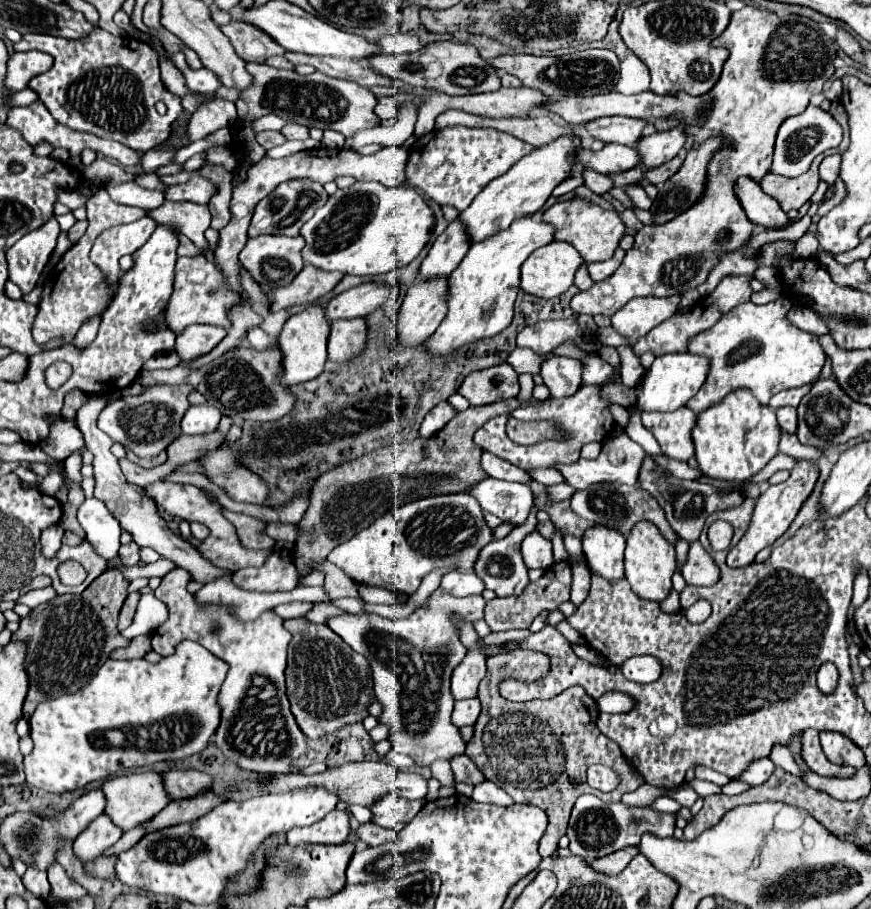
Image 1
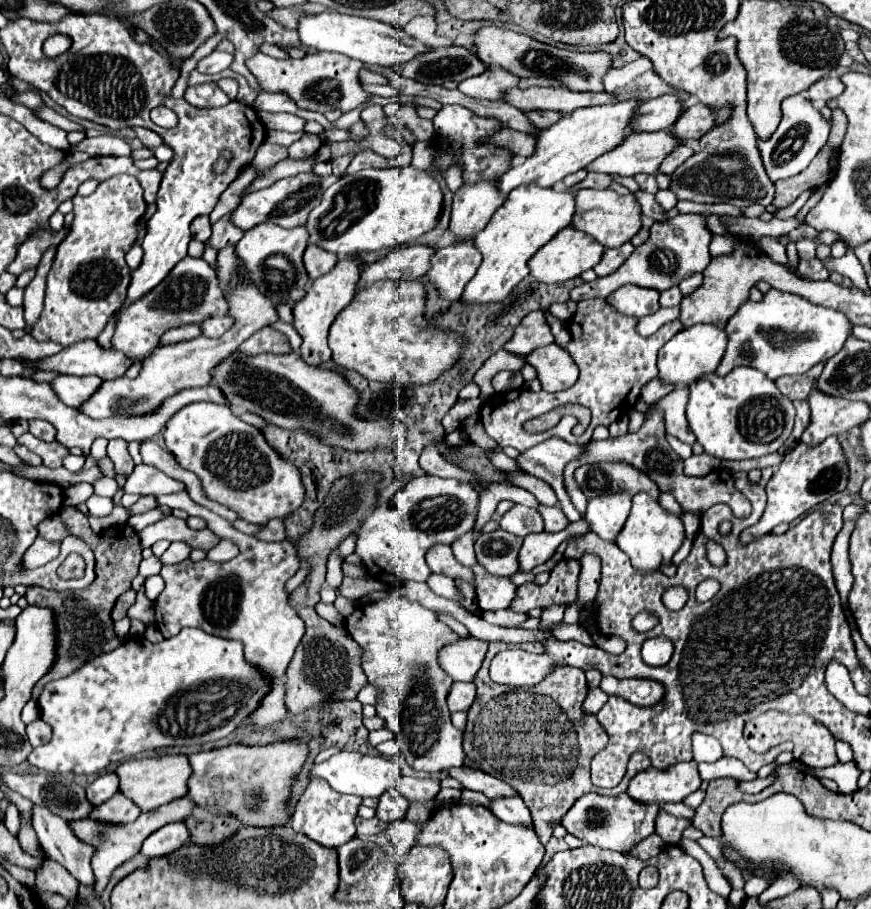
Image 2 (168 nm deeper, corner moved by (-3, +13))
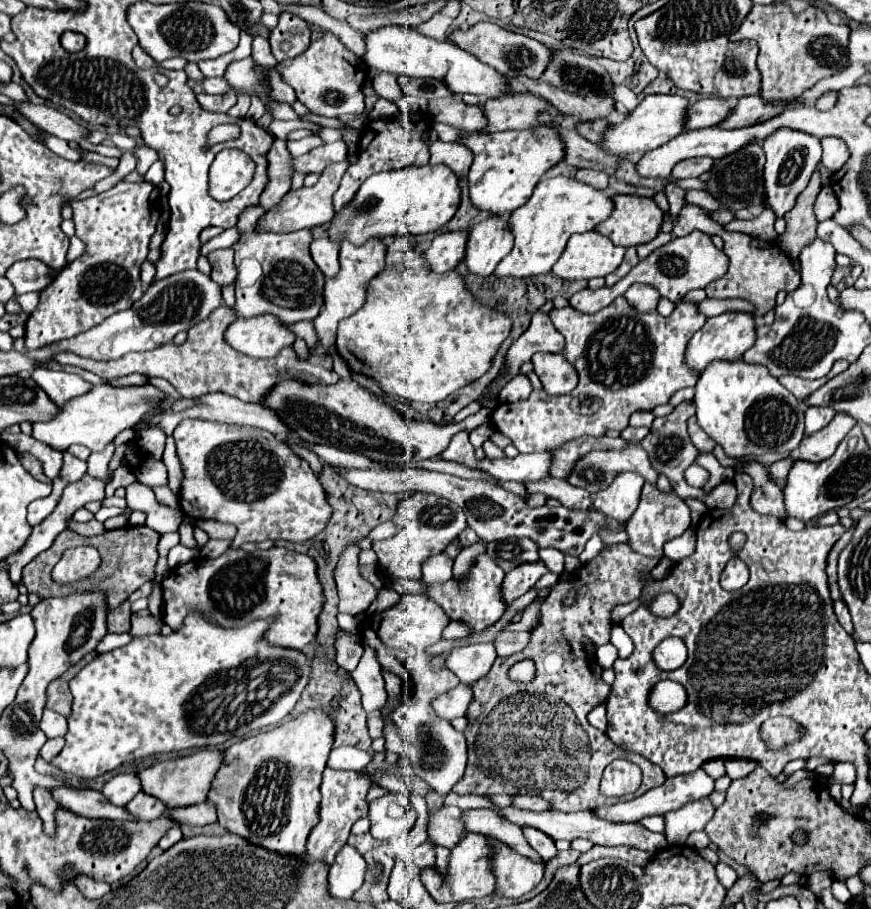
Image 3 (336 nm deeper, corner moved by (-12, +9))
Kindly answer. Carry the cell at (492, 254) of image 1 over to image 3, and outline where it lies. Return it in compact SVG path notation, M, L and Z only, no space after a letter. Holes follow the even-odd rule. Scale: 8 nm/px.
M569 176L543 178L527 204L517 208L509 222L515 234L515 246L495 268L495 276L535 276L551 272L553 264L563 254L567 240L575 232L589 232L605 218L611 216L615 204L607 190L597 190L585 182L577 182Z

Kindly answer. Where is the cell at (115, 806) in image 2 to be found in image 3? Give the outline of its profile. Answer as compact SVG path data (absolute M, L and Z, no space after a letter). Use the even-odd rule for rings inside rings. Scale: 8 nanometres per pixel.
M139 792L139 794L127 804L127 810L129 810L133 816L137 816L139 820L143 820L143 822L151 822L151 820L159 818L161 814L165 814L167 808L165 808L165 804L163 804L161 800L153 798L153 796L145 794L145 792Z

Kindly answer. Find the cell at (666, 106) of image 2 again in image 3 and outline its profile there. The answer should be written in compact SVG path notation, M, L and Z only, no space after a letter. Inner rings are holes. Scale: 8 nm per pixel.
M705 98L697 102L695 106L689 108L687 112L687 126L693 128L707 128L707 126L717 126L725 116L733 112L733 106L725 98Z

